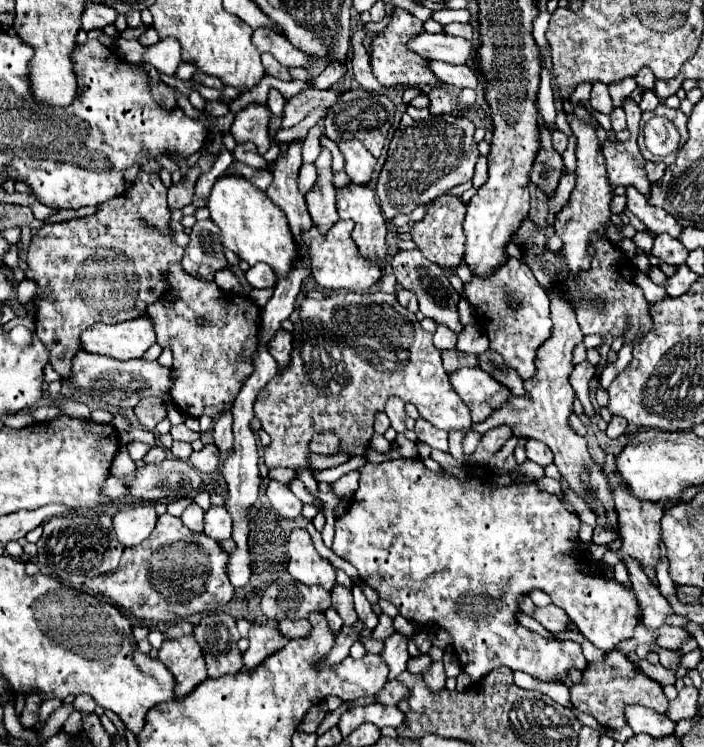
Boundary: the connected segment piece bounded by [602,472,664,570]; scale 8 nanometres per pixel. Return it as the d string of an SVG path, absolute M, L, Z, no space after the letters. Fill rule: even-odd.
M608 472L610 476L610 488L614 488L614 500L618 504L618 522L622 524L622 546L617 552L608 551L602 562L608 566L614 566L622 556L630 556L642 564L642 568L652 568L656 570L660 562L660 518L664 514L660 504L640 504L642 500L634 500L626 488L622 488L622 480L614 476L614 472Z

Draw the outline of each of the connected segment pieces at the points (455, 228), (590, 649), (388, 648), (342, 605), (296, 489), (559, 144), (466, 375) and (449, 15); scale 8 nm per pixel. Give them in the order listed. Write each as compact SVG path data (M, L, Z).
M440 196L434 200L432 208L424 216L422 222L412 226L412 240L418 244L418 250L438 266L458 266L464 256L464 232L462 232L462 216L466 214L466 206L458 200L458 196Z
M561 632L556 634L560 640L573 640L580 644L583 654L586 660L590 662L600 662L604 659L605 652L596 648L590 641L588 641L583 635L577 632Z
M392 634L384 640L384 648L380 658L386 662L386 666L390 668L388 672L388 680L394 680L400 672L406 670L406 662L408 662L408 650L406 650L406 638L402 634Z
M336 584L332 590L332 608L340 614L340 618L344 620L344 626L354 626L358 622L354 602L352 602L352 592L342 588L340 584Z
M294 480L294 482L290 484L290 490L292 490L304 504L314 504L318 510L324 510L322 502L320 502L318 498L314 498L314 496L306 490L306 486L302 484L302 480Z
M552 126L550 132L552 132L552 144L554 144L554 148L562 154L562 152L566 150L566 146L568 146L568 142L566 142L566 134L564 134L562 130L558 130L556 126Z
M460 368L450 376L450 384L470 408L474 422L484 422L512 396L504 384L486 376L480 368Z
M440 10L434 12L432 18L440 24L450 24L450 22L470 22L472 14L468 10Z

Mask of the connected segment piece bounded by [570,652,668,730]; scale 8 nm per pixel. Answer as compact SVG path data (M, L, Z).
M620 652L606 654L606 660L602 664L588 664L586 674L582 676L582 682L578 686L572 686L570 698L572 698L574 706L578 706L582 712L594 716L600 726L610 728L610 730L620 730L628 724L626 716L624 716L624 708L630 704L640 704L640 706L652 708L660 714L664 714L668 708L668 700L662 692L662 686L658 682L654 682L652 678L644 676L644 672L638 670Z

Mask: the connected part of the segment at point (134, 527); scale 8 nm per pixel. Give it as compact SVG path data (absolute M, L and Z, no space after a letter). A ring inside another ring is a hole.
M126 506L114 514L114 532L124 548L144 542L156 526L156 512L152 506Z

